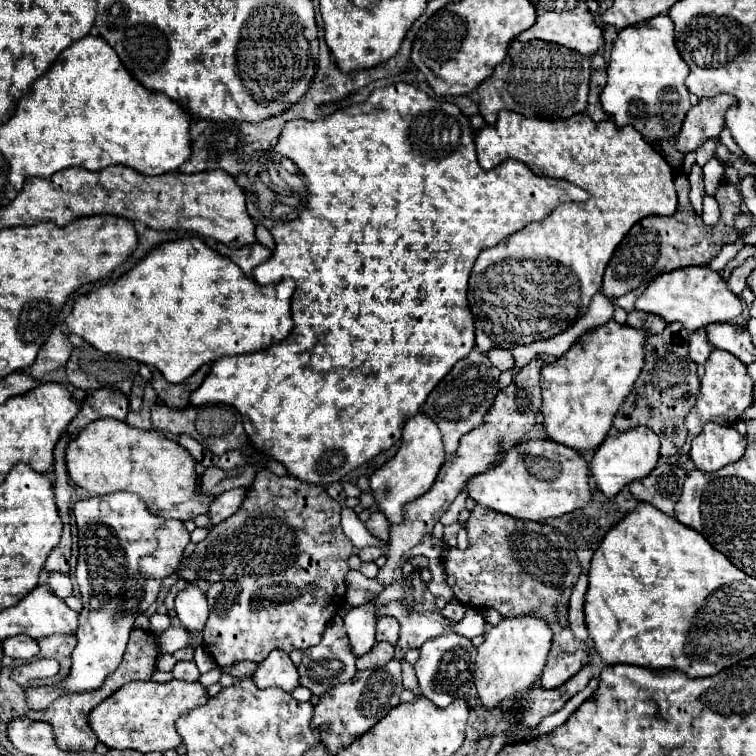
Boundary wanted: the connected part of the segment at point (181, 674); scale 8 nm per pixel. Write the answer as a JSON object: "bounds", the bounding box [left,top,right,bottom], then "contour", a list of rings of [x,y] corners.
{"bounds":[172,661,200,681],"contour":[[[180,661],[180,663],[176,663],[176,667],[174,667],[172,675],[174,675],[174,679],[198,681],[198,677],[200,677],[200,671],[198,671],[198,667],[196,667],[192,661]]]}

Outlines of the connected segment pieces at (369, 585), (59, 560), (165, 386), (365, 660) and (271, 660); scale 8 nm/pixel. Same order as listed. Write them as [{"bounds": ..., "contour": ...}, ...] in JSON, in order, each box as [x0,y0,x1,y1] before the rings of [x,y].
[{"bounds":[346,571,384,593],"contour":[[[350,571],[348,577],[346,577],[346,583],[348,587],[352,589],[360,589],[360,591],[372,591],[372,593],[382,593],[384,587],[376,581],[376,579],[366,579],[360,571]]]},{"bounds":[44,547,70,575],"contour":[[[56,547],[50,553],[50,557],[48,557],[46,565],[44,565],[44,571],[46,573],[62,573],[62,575],[68,575],[68,571],[70,571],[68,559],[70,559],[70,553],[64,551],[64,549],[60,549],[60,547]]]},{"bounds":[152,369,192,409],"contour":[[[152,369],[152,387],[156,391],[156,395],[168,405],[168,407],[174,407],[174,409],[182,409],[188,405],[188,395],[192,393],[190,385],[188,383],[180,383],[180,385],[172,385],[168,381],[164,381],[164,377]]]},{"bounds":[356,643,394,669],"contour":[[[376,643],[366,655],[356,659],[358,669],[378,669],[384,667],[394,657],[394,647],[390,643]]]},{"bounds":[252,651,298,693],"contour":[[[272,651],[262,663],[258,663],[256,673],[252,673],[252,679],[256,681],[258,689],[280,687],[290,693],[294,687],[298,687],[296,665],[284,651]]]}]

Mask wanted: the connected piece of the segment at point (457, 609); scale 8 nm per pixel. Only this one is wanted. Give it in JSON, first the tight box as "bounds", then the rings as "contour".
{"bounds":[440,601,466,621],"contour":[[[458,601],[448,603],[440,613],[444,613],[444,617],[448,617],[448,621],[460,621],[460,617],[464,617],[466,607],[462,607]]]}

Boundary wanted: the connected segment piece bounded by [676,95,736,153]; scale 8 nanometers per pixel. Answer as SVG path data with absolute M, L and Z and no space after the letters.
M728 95L702 99L698 105L694 105L684 119L684 125L676 139L676 149L690 153L696 151L704 141L720 139L720 133L724 129L724 115L732 105L736 105L736 99Z

